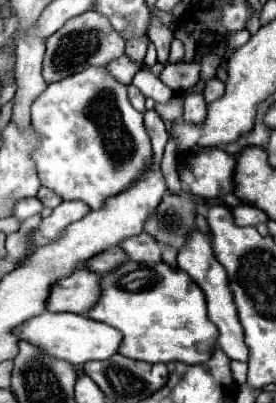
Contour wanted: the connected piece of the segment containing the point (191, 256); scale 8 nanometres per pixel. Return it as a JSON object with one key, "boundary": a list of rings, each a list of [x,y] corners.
{"boundary":[[[193,231],[189,237],[189,243],[179,251],[177,255],[177,265],[181,271],[185,271],[191,279],[195,279],[195,283],[203,289],[205,299],[207,299],[207,311],[209,311],[209,319],[211,323],[217,325],[219,329],[219,337],[217,337],[217,345],[229,355],[229,359],[235,361],[249,361],[249,351],[245,347],[245,333],[243,327],[237,319],[237,307],[233,301],[233,295],[229,291],[229,283],[227,283],[227,273],[223,269],[223,265],[215,259],[213,249],[211,249],[211,241],[207,235],[203,235],[201,231]]]}

